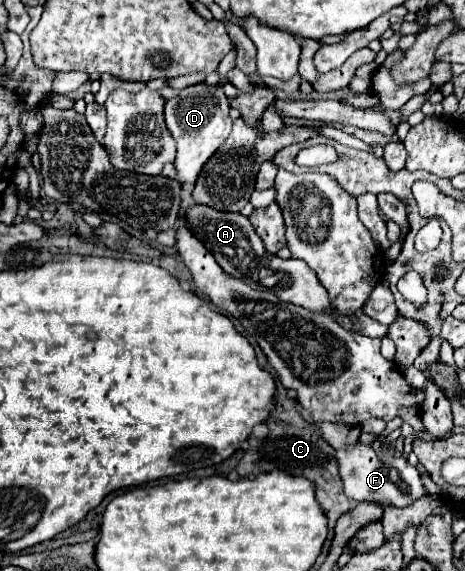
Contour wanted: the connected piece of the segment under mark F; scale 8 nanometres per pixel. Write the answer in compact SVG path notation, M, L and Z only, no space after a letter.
M360 441L346 449L336 449L334 457L338 461L338 471L344 483L344 493L348 499L356 503L368 501L382 507L392 505L392 507L402 509L418 501L420 497L428 495L416 467L412 467L404 457L384 457L384 455L380 457L370 445L364 445Z

